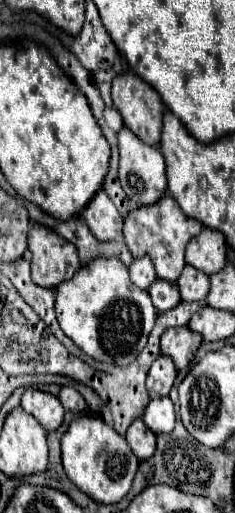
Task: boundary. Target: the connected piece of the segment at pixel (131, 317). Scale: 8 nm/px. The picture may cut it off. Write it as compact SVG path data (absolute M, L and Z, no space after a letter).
M115 257L93 259L83 265L73 279L59 283L55 311L63 333L73 339L83 353L111 365L133 363L143 351L157 319L149 293L131 283L127 265Z

